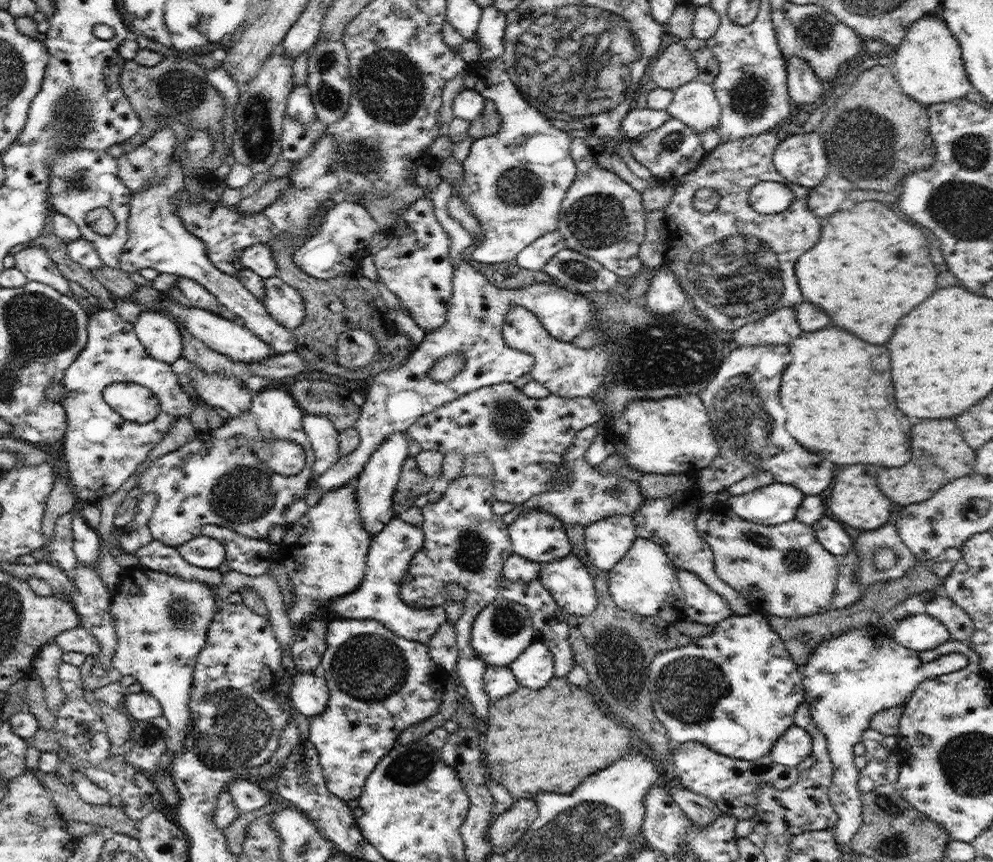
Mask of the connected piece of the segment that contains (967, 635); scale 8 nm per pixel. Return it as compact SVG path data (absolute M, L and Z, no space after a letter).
M934 596L926 603L926 613L942 621L952 640L969 642L974 632L974 625L969 614L959 607L950 597Z

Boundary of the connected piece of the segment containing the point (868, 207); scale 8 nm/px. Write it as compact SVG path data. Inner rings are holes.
M876 200L860 202L852 210L840 210L830 216L830 222L822 228L820 242L802 258L798 258L796 276L804 298L820 306L830 316L828 326L840 326L870 344L888 342L900 318L924 302L934 288L938 288L938 276L928 254L926 236L916 226L904 222L888 206ZM858 222L864 224L866 230L860 232Z

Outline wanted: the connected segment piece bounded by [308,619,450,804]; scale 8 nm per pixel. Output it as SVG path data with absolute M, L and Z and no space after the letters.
M332 619L327 626L328 648L320 659L330 698L326 710L309 719L309 743L318 751L319 763L332 794L346 801L360 798L366 779L380 759L396 745L403 730L438 712L449 673L436 664L427 643L407 640L387 630L378 620Z

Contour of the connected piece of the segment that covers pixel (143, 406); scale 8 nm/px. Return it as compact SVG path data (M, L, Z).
M116 382L103 391L103 400L122 418L147 424L158 416L161 407L150 388L126 382Z

